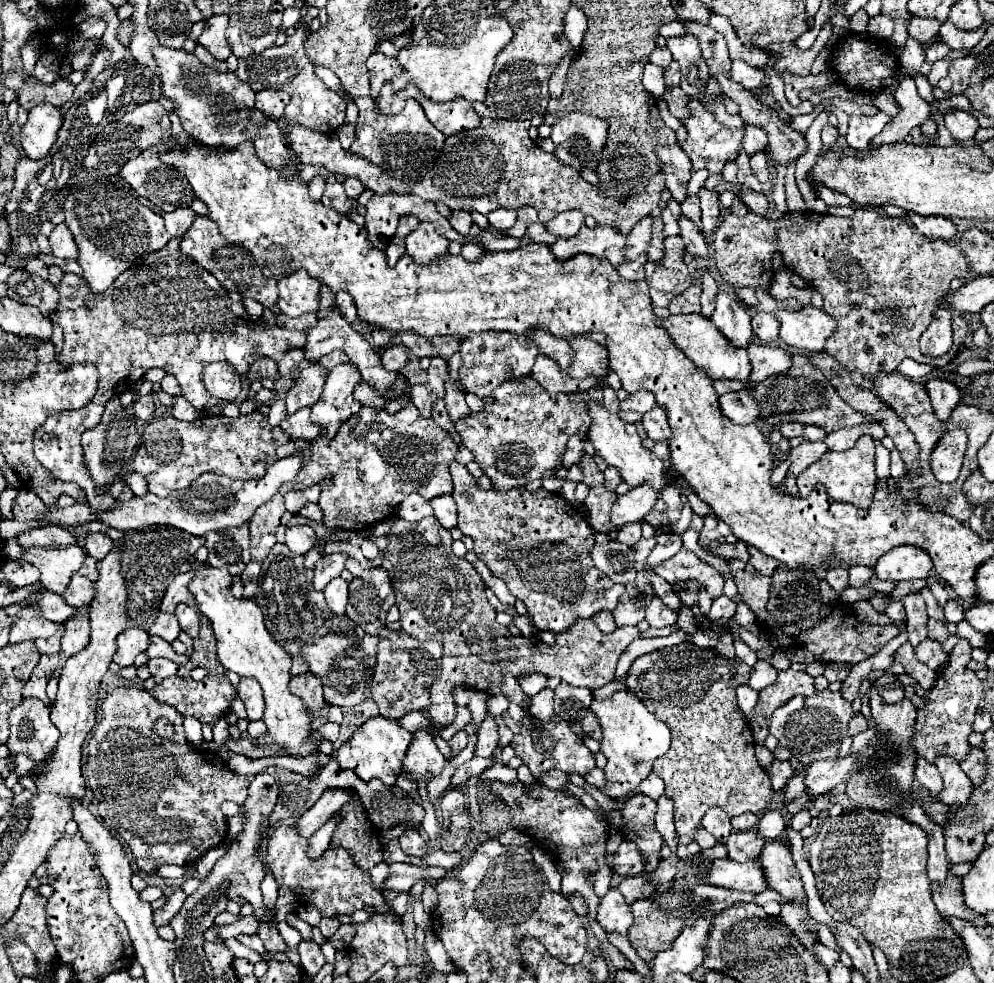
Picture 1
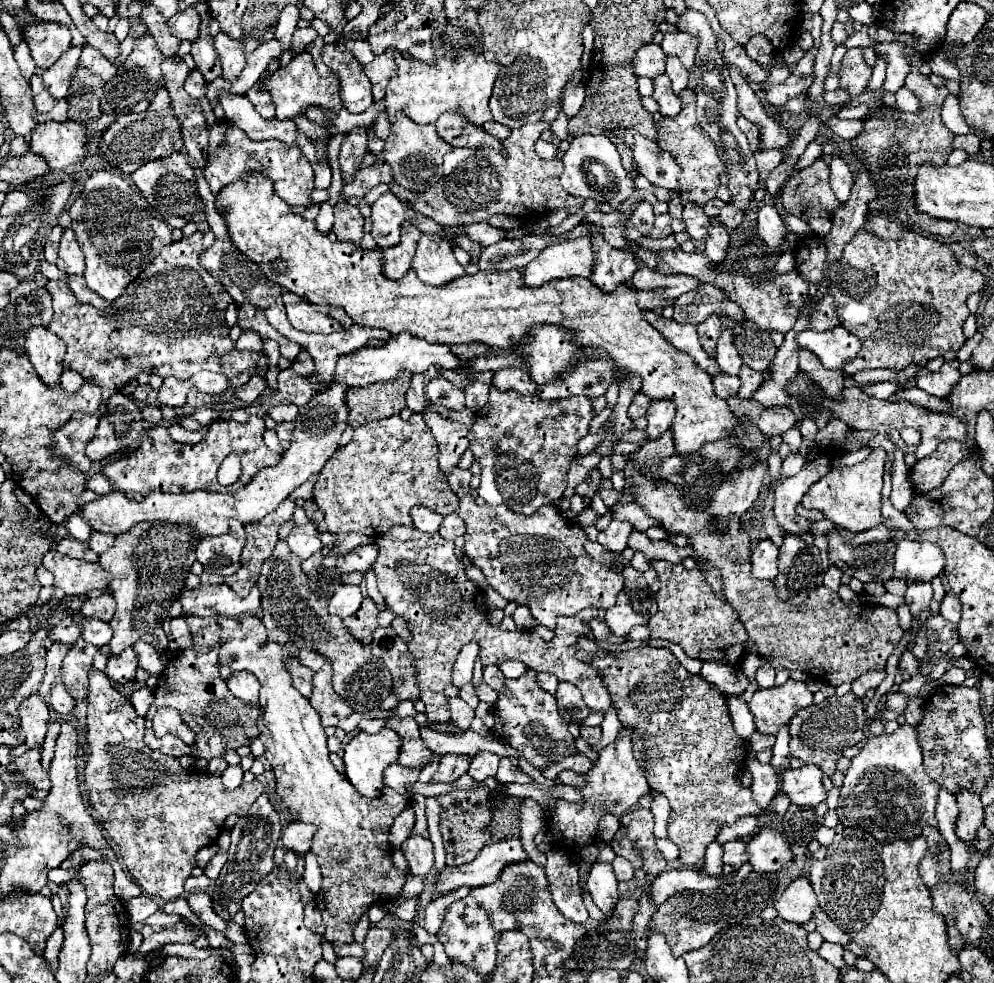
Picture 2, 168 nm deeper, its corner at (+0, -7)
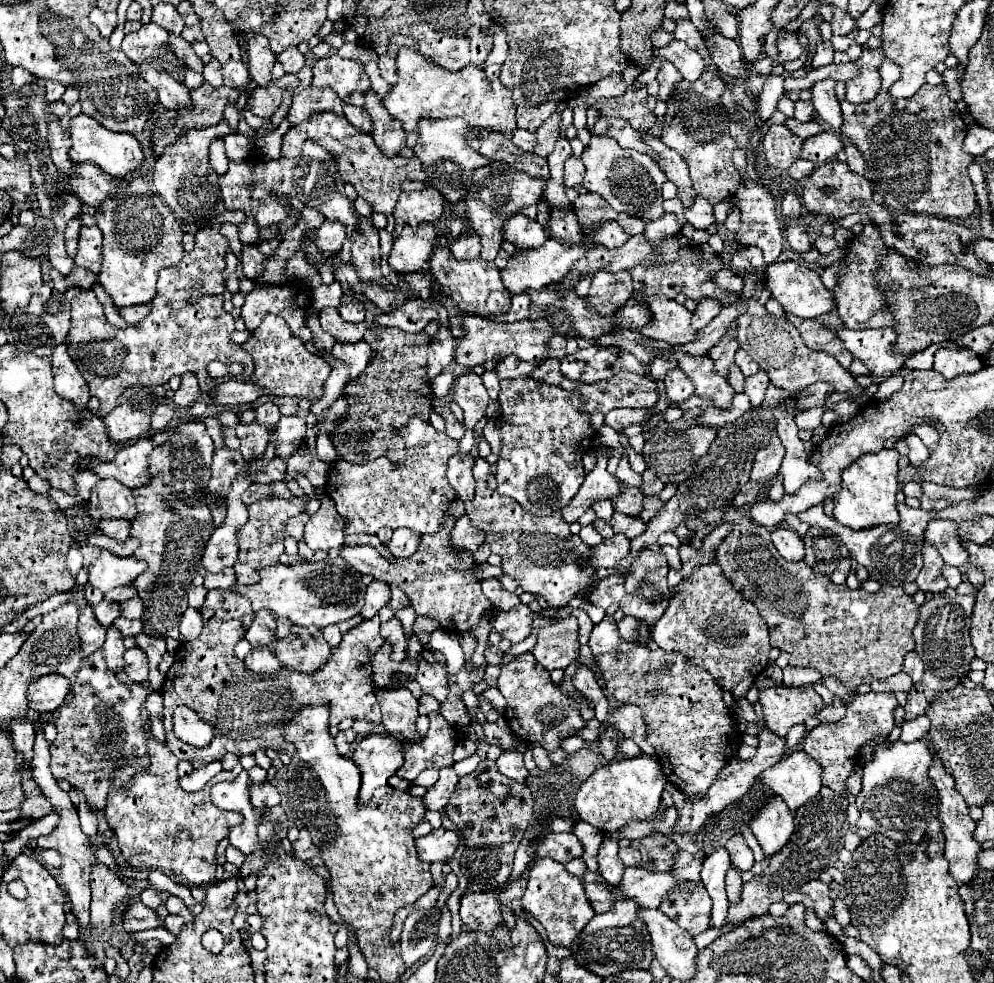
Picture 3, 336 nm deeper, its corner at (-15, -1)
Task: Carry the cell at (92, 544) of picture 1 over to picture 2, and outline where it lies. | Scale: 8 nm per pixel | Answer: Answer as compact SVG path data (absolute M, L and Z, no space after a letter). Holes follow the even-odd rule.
M94 532L88 540L90 548L96 552L96 554L104 554L114 542L114 536L112 534L104 534L104 532Z

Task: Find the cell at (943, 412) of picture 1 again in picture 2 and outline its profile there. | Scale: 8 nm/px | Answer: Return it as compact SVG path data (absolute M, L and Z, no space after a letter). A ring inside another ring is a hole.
M954 358L954 360L944 362L938 372L930 372L926 368L920 368L916 374L916 386L936 398L946 398L950 394L952 386L962 376L958 366L960 366L960 362Z

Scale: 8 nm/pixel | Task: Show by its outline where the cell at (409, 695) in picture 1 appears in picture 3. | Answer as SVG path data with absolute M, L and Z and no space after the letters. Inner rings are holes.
M397 618L381 624L381 636L393 646L391 660L403 660L403 658L407 658L407 642L409 642L409 638L405 636L403 626L401 626L401 622Z

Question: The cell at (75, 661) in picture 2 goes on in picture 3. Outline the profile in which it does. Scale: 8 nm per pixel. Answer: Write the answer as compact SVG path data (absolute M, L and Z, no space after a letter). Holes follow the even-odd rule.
M101 648L81 662L81 668L73 680L73 700L59 710L55 720L57 738L49 746L51 772L55 780L67 780L83 790L87 804L103 810L107 792L121 788L135 772L147 768L147 746L143 740L143 724L149 724L149 712L145 710L147 688L141 684L125 684L113 672L107 670Z

